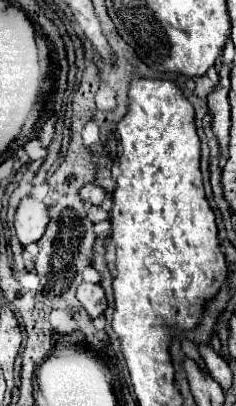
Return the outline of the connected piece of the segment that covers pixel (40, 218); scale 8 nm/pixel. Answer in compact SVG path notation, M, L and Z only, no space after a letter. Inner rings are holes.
M24 196L16 210L16 236L26 246L44 236L44 228L48 226L48 210L46 204L36 200L34 196Z

